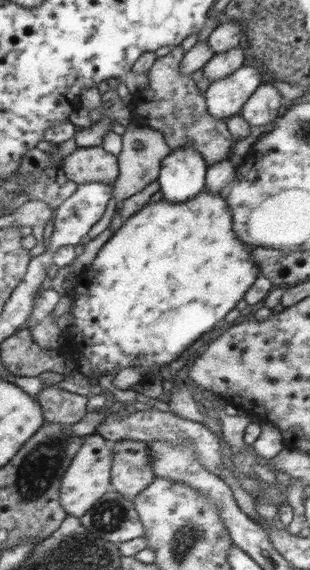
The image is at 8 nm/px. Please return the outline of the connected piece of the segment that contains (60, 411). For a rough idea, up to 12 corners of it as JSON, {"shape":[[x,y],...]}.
{"shape":[[43,382],[35,396],[48,423],[78,422],[87,398]]}

